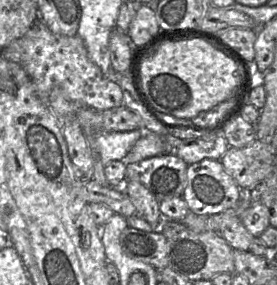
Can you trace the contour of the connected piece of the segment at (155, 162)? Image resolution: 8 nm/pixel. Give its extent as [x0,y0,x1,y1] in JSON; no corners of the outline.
[126,155,188,202]

